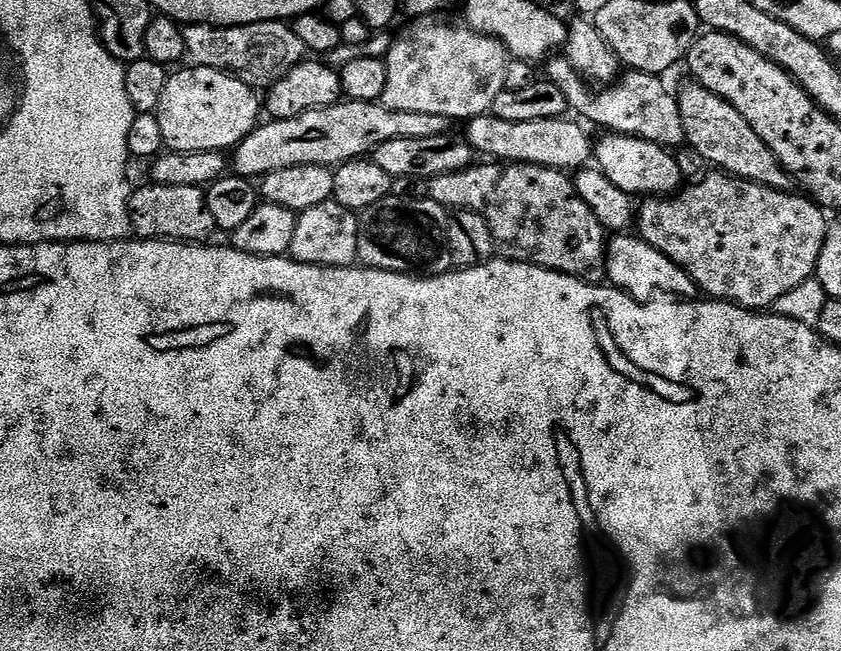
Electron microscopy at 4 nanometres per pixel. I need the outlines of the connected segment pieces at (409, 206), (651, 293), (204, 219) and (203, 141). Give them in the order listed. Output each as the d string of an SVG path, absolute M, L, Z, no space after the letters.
M387 196L382 202L374 202L358 216L358 260L361 265L383 272L405 274L443 274L453 267L452 252L448 248L446 226L448 212L438 202L410 196Z
M616 234L607 241L606 276L612 279L609 281L620 291L627 292L641 302L647 302L657 294L664 298L690 300L698 292L696 283L686 270L682 270L682 266L666 258L666 254L662 254L636 234Z
M148 182L145 188L131 193L128 213L133 233L145 240L171 240L173 242L208 242L217 231L204 188L194 186L164 186Z
M184 66L176 71L169 75L166 90L162 90L162 102L158 102L154 113L158 126L162 126L165 149L173 152L224 152L235 149L257 128L260 112L262 116L262 100L256 97L259 96L257 89L213 68Z

